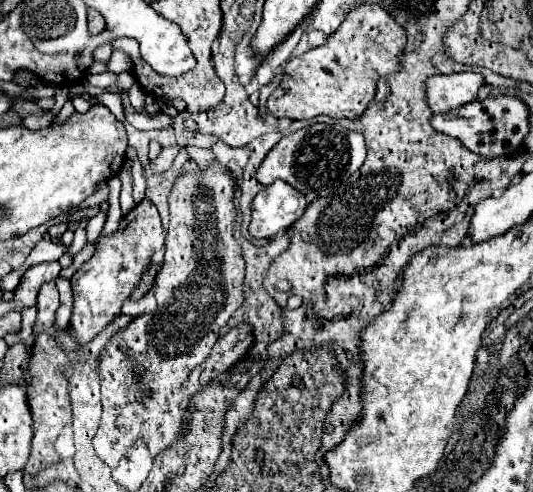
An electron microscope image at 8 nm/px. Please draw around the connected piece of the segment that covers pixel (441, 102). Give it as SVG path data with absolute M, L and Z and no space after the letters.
M471 71L427 77L425 81L427 105L433 113L443 113L443 109L455 109L455 105L475 101L479 87L483 87L483 77Z

